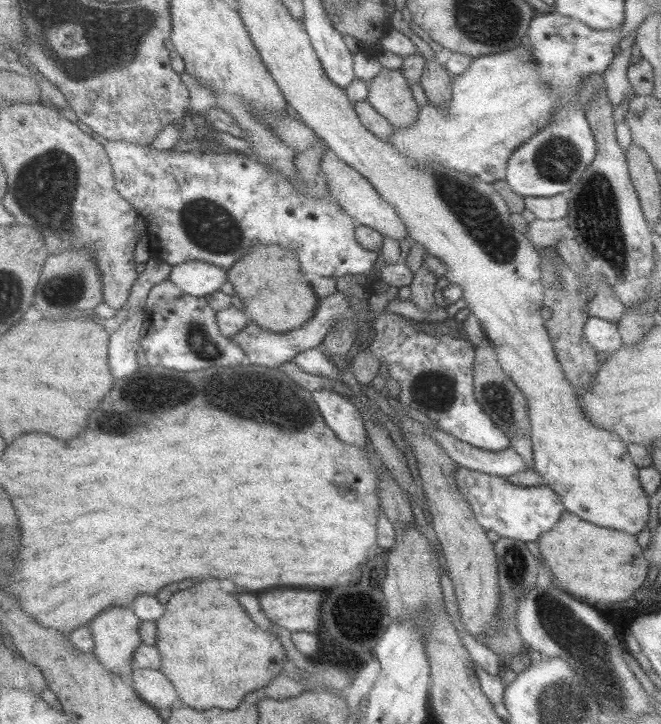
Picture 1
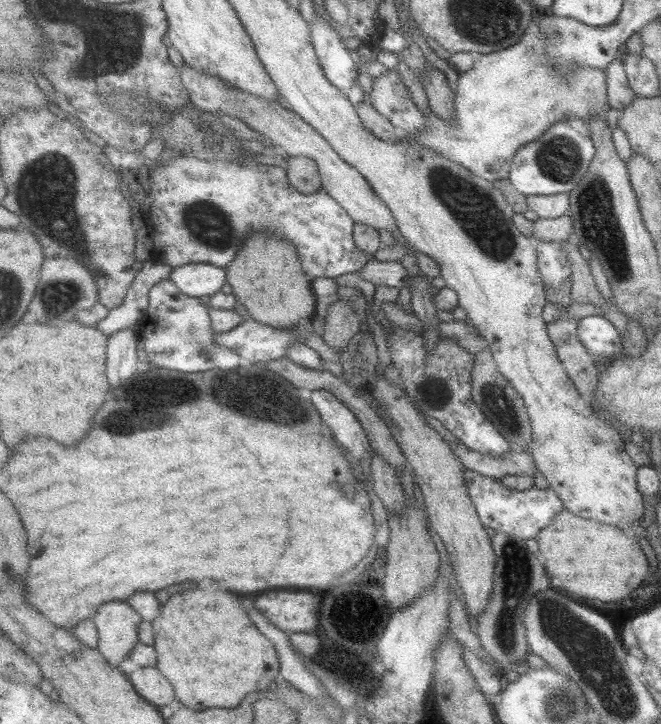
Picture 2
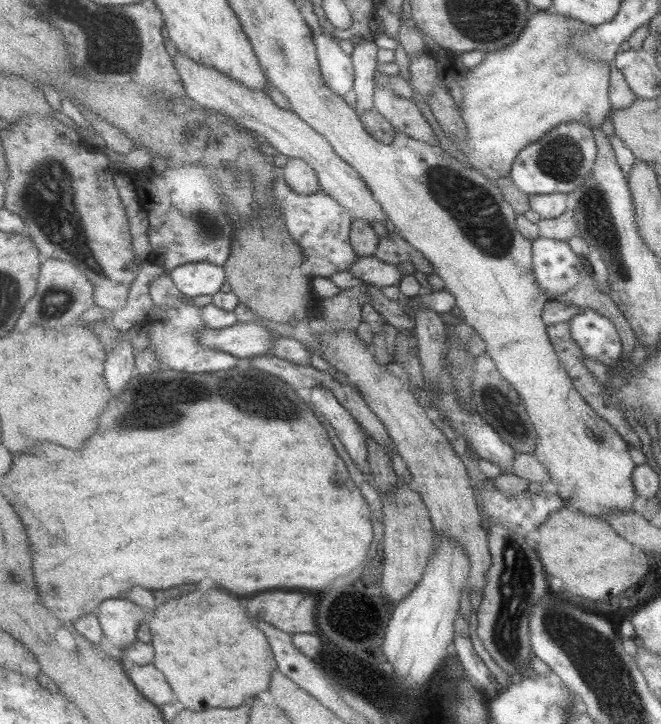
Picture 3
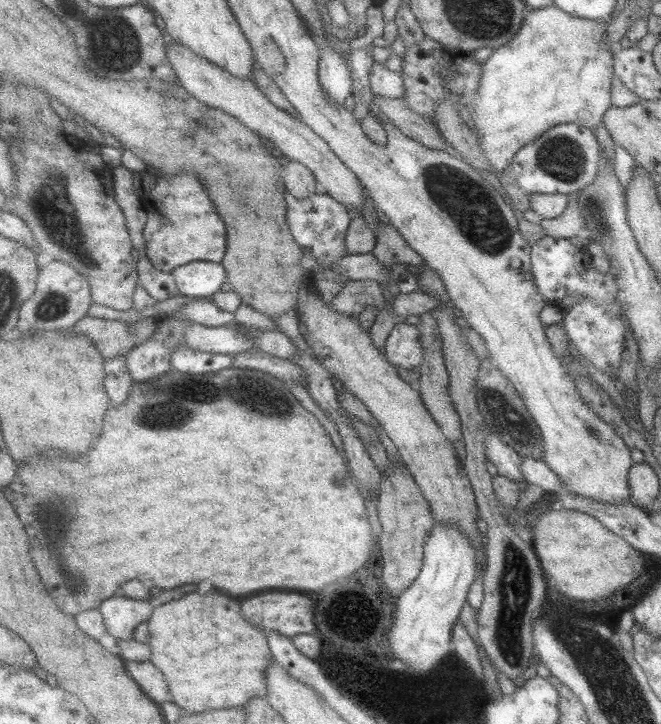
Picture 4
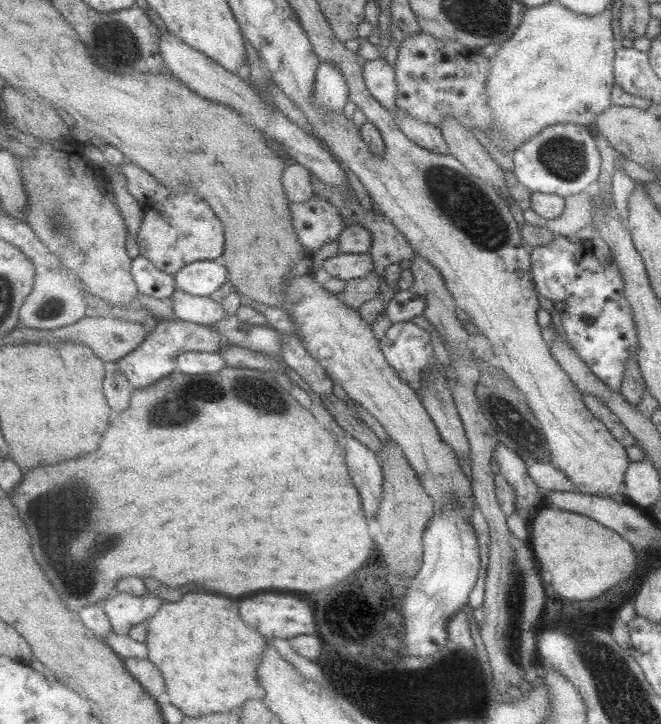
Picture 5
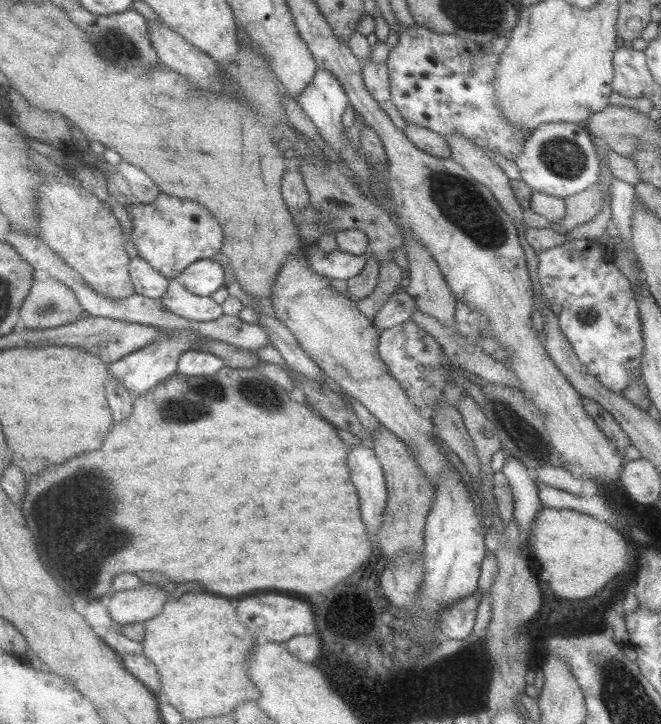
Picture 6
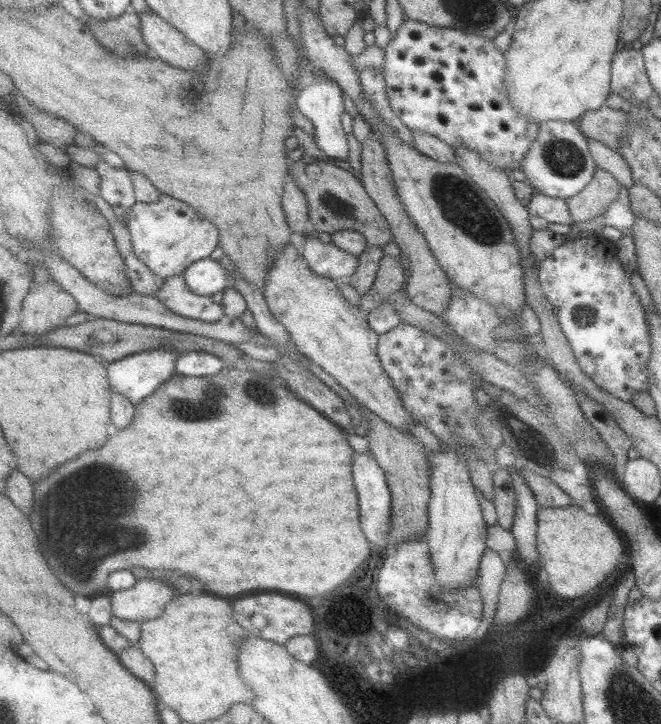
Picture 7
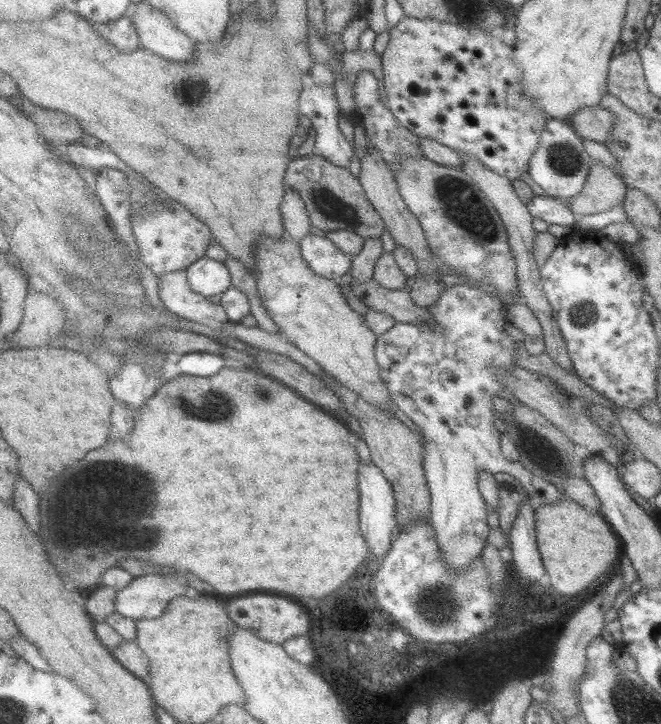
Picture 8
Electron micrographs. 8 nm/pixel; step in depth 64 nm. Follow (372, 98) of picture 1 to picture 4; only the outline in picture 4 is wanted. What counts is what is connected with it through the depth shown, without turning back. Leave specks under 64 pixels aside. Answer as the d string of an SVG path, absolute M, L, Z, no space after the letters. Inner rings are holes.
M376 96L379 108L398 126L405 135L424 143L425 146L445 150L447 140L442 135L438 125L421 116L419 112L405 105L402 98L385 99Z

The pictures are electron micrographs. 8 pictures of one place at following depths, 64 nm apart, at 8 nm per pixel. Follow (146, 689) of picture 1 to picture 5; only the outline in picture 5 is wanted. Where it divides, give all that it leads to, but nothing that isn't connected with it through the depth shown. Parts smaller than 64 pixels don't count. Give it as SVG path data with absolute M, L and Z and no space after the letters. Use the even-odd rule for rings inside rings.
M133 657L125 660L128 671L139 681L161 704L169 704L171 698L165 686L164 676L159 667L149 658Z

